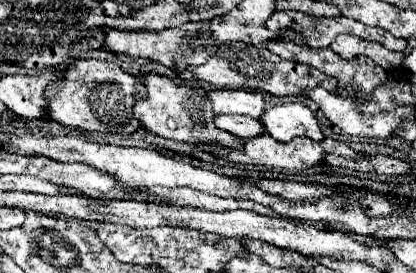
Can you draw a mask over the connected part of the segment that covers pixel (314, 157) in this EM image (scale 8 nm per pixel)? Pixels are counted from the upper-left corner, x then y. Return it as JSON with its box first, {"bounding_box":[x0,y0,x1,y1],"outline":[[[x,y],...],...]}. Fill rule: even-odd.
{"bounding_box":[205,133,365,171],"outline":[[[263,133],[255,139],[249,139],[249,141],[243,141],[243,149],[241,151],[235,151],[235,149],[225,149],[225,147],[205,147],[207,151],[215,153],[215,155],[221,155],[233,163],[245,163],[245,165],[263,165],[263,167],[281,167],[281,169],[289,169],[289,171],[301,171],[301,169],[307,169],[307,167],[315,167],[315,165],[321,165],[325,163],[325,157],[329,153],[335,153],[335,155],[343,155],[343,157],[365,157],[363,153],[355,153],[351,147],[347,147],[345,143],[341,145],[339,141],[333,141],[333,139],[323,139],[319,143],[307,139],[307,137],[297,137],[289,143],[279,143],[275,141],[271,135]]]}

